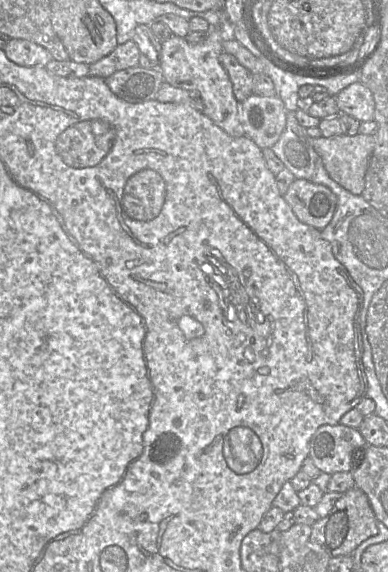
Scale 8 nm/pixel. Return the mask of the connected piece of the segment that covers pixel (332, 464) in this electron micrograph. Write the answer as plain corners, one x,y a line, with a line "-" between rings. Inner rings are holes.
342,424
320,426
310,440
309,457
330,475
352,471
353,457
365,454
367,443
360,431

